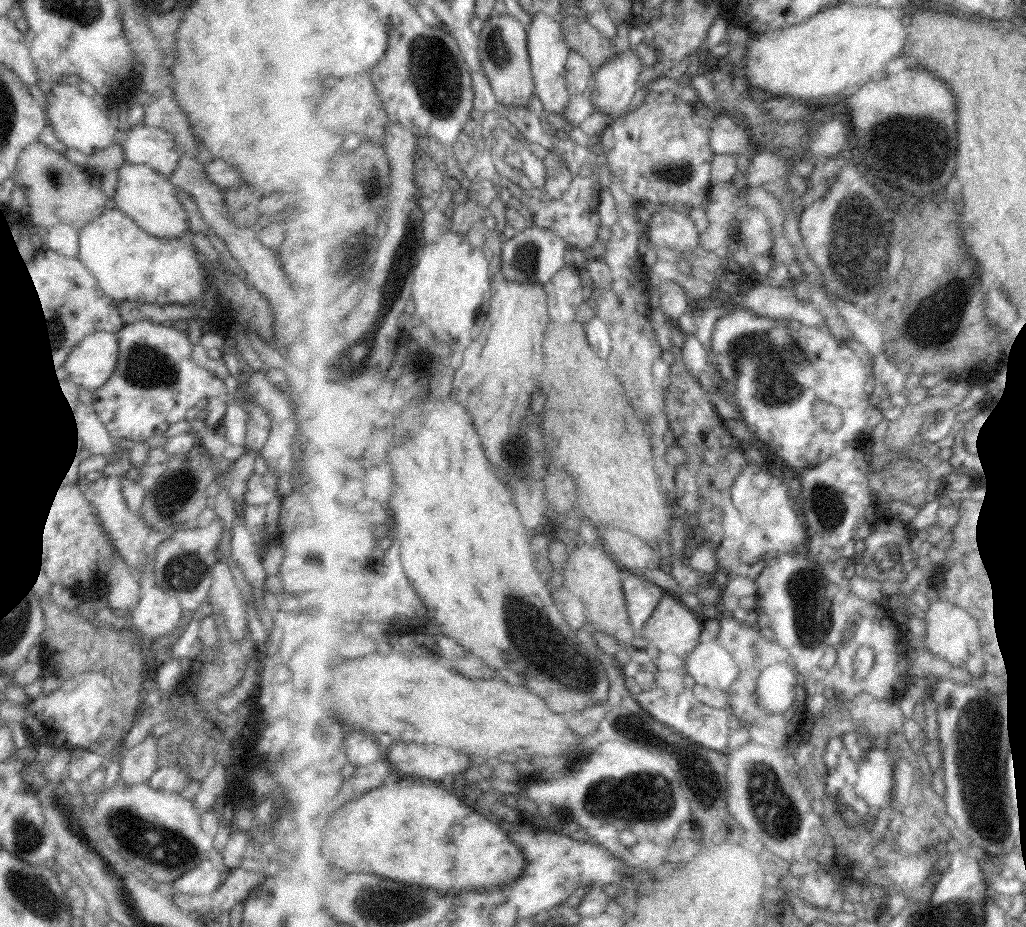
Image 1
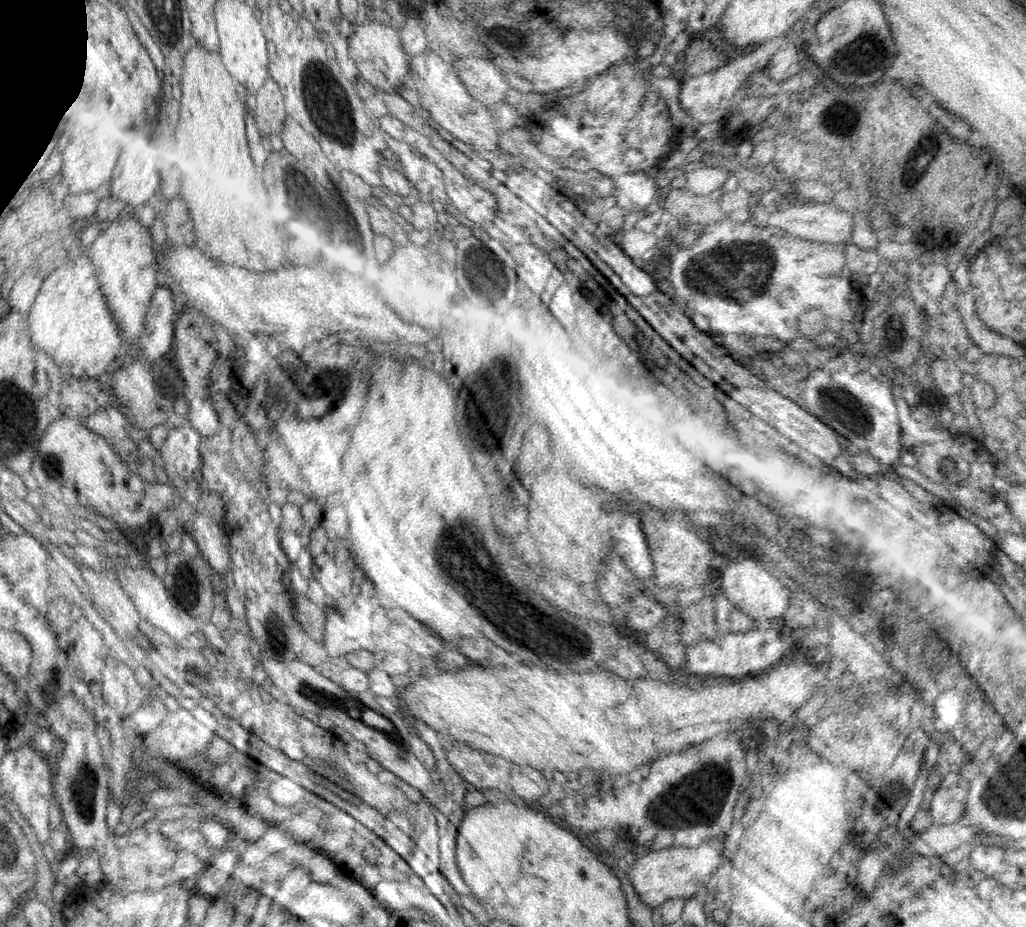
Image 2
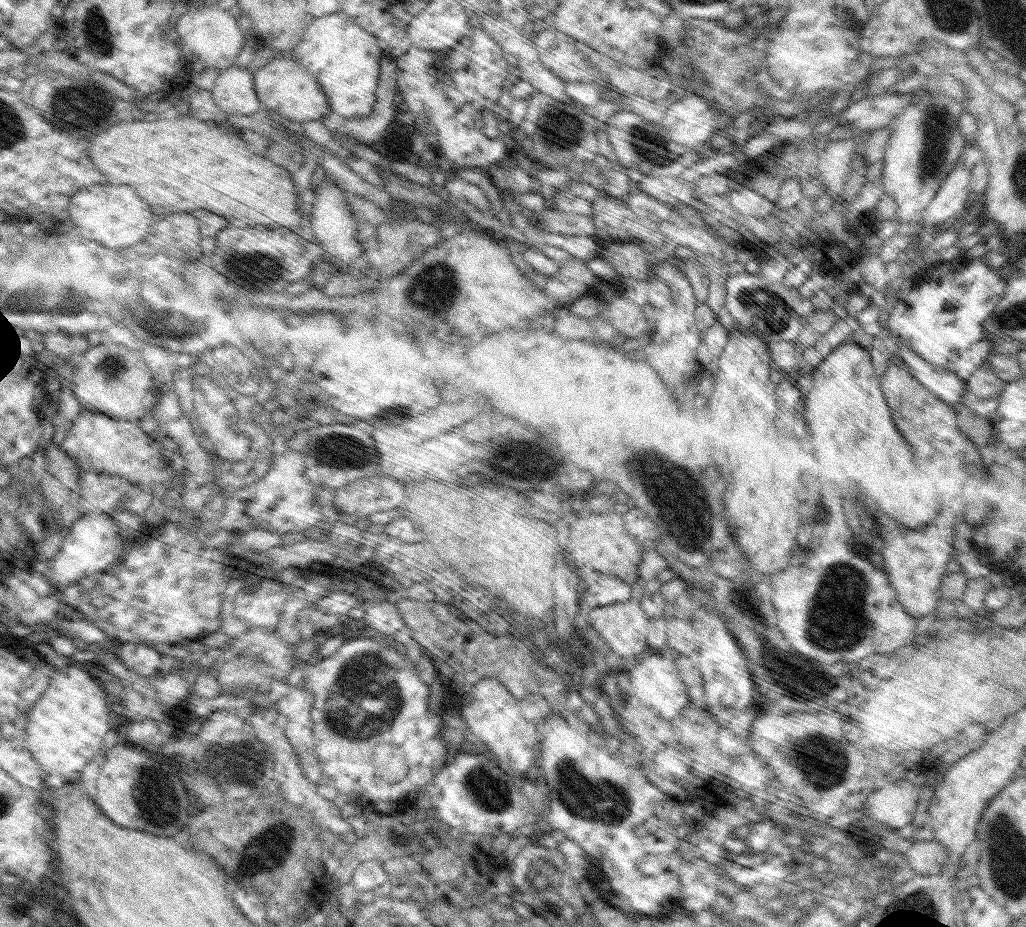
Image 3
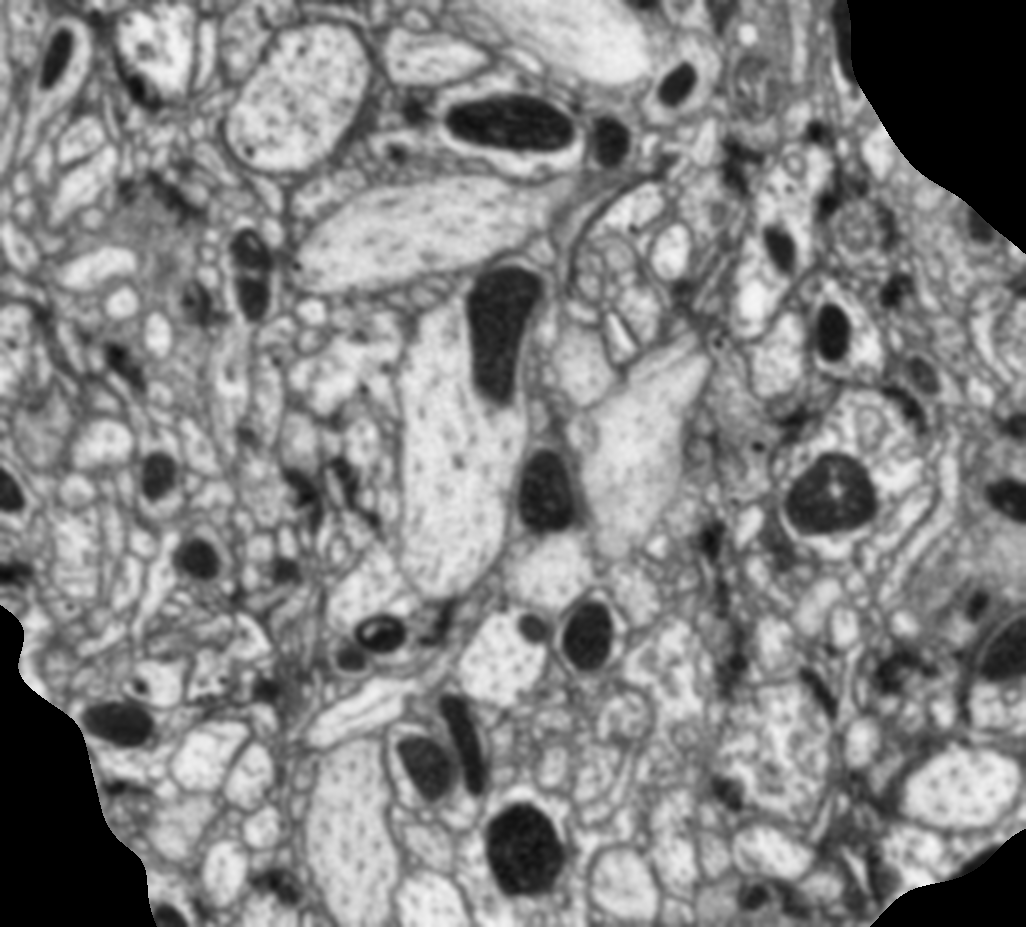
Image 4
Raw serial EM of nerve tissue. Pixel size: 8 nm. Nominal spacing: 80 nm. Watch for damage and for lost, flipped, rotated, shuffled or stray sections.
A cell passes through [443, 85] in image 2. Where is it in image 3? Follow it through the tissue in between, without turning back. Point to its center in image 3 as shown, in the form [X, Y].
[97, 442]

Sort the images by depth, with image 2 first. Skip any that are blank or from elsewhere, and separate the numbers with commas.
2, 4, 3, 1

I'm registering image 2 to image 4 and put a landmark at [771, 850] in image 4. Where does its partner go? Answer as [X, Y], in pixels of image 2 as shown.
[556, 69]

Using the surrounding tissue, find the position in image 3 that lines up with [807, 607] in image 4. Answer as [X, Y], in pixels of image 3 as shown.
[273, 643]

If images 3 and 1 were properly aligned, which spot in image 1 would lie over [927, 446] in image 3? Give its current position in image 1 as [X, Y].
[429, 925]

